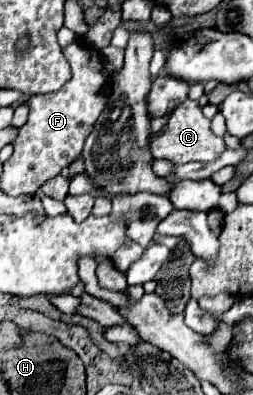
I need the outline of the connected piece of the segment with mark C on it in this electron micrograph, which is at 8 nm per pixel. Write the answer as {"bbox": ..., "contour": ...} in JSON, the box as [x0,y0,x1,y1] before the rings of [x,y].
{"bbox":[150,99,226,165],"contour":[[[186,99],[182,105],[178,105],[172,111],[168,125],[152,137],[150,149],[152,149],[154,159],[164,157],[164,159],[172,161],[174,165],[184,165],[190,161],[214,161],[226,147],[224,147],[224,141],[210,131],[210,119],[206,119],[202,115],[198,101]]]}

